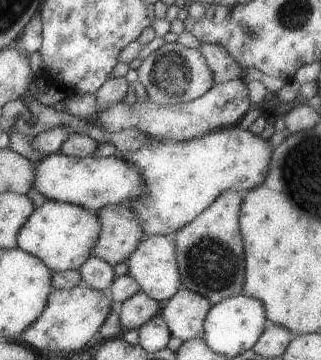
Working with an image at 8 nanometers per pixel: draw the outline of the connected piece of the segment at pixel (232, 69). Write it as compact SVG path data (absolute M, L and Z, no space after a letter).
M203 43L199 49L208 61L215 83L222 84L231 80L242 79L243 68L223 46Z

